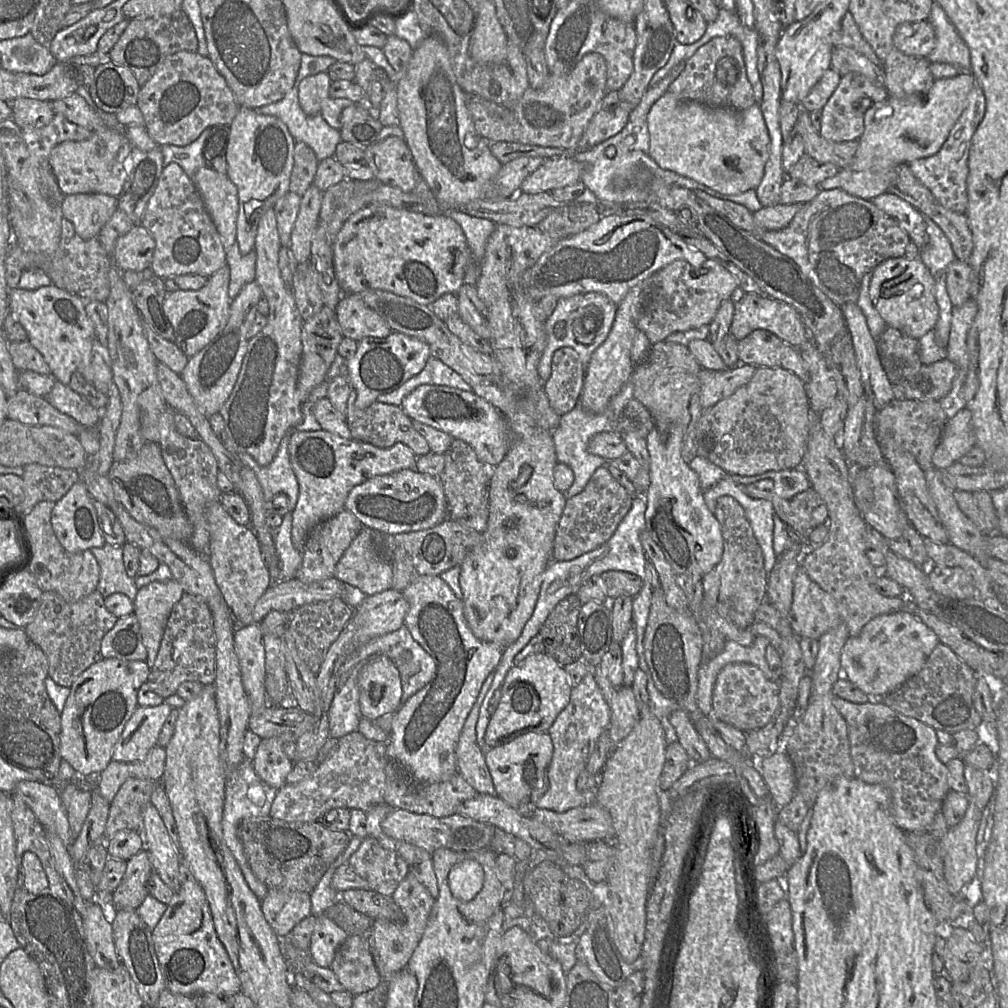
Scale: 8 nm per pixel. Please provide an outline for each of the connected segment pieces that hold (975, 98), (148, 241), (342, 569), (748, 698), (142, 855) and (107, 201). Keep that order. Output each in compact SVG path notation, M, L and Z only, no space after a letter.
M977 85L972 88L967 97L966 107L953 126L950 134L934 155L914 160L908 165L911 173L927 187L936 200L946 209L966 214L968 206L967 176L969 173L968 159L972 137L983 120L986 101L982 89Z
M141 224L118 238L112 253L113 263L121 271L141 271L150 268L155 240Z
M363 526L336 565L335 577L343 583L357 587L367 596L391 589L393 584L392 565L375 543L377 533L372 528Z
M729 663L718 673L712 695L714 716L745 733L766 726L779 706L779 686L748 663Z
M142 850L127 860L125 874L119 886L111 893L111 904L116 911L137 909L149 895L147 882L152 873L147 851Z
M99 193L67 195L62 203L63 217L70 221L76 233L86 240L98 238L103 226L118 208L118 197Z

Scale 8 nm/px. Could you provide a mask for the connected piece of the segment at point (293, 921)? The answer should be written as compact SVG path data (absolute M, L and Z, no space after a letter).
M269 890L261 908L275 934L289 937L293 927L312 913L311 893Z

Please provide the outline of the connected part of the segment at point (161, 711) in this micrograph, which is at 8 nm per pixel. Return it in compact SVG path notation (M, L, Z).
M165 703L156 707L138 706L115 743L111 760L125 763L144 760L156 746L171 710L172 707Z

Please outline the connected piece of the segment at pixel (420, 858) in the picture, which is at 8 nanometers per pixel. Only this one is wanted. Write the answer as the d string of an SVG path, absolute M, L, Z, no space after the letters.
M404 841L397 845L397 852L406 861L409 867L408 874L413 874L436 899L439 891L432 853Z

